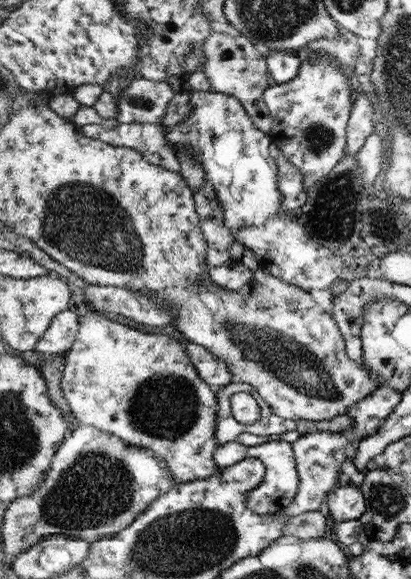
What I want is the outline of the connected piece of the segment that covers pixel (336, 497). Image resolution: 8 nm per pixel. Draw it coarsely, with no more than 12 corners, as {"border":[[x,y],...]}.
{"border":[[345,481],[327,495],[336,522],[357,520],[367,510],[363,489]]}

